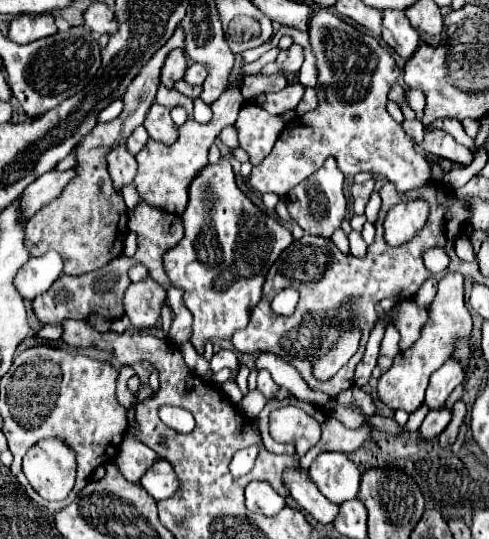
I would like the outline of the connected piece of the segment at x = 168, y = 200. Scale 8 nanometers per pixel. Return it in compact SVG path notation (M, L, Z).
M230 87L211 105L213 118L210 123L200 125L194 119L188 119L180 129L178 129L178 141L172 147L166 147L158 141L148 141L148 145L136 155L138 161L138 173L136 173L136 189L140 197L168 213L180 215L186 209L188 203L188 185L194 179L194 175L208 165L208 147L214 143L222 127L232 125L238 119L238 109L242 107L244 97L240 89Z

